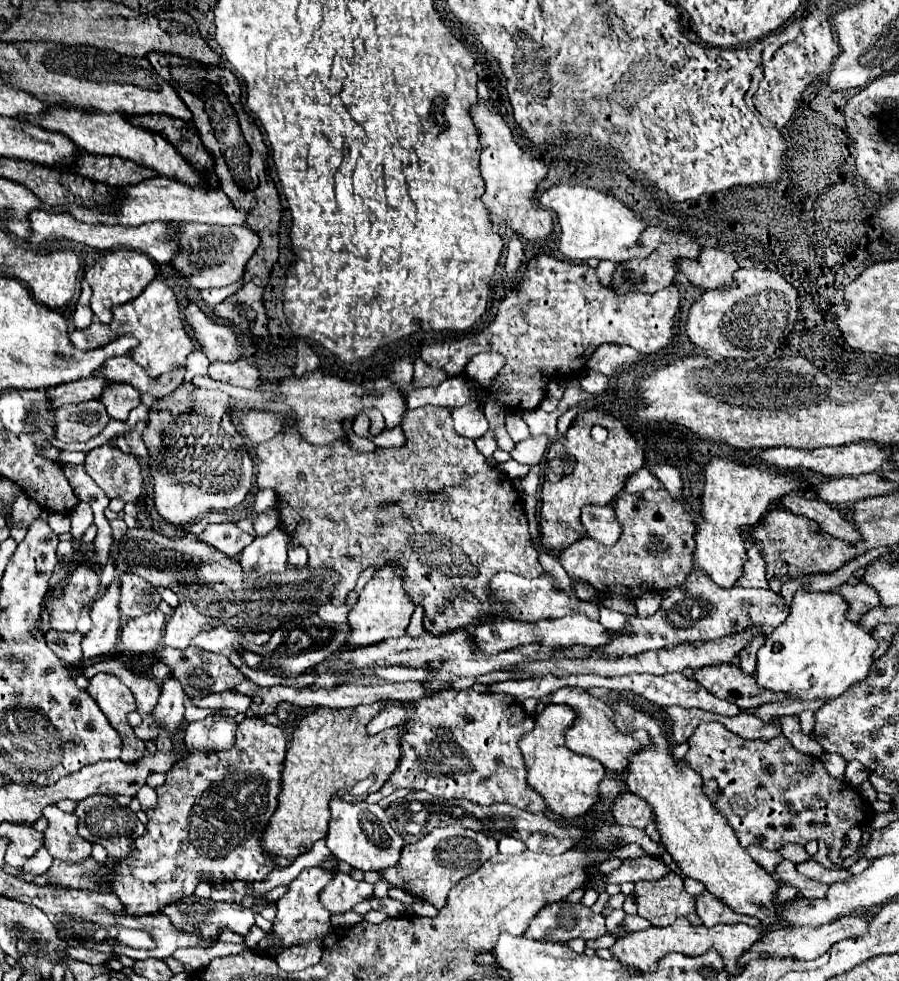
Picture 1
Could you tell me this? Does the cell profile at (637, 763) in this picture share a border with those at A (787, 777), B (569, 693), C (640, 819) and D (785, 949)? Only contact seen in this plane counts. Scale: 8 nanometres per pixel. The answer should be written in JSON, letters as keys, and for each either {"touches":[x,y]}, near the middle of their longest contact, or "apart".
{"A":{"touches":[714,803]},"B":{"touches":[628,733]},"C":{"touches":[643,801]},"D":{"touches":[773,927]}}

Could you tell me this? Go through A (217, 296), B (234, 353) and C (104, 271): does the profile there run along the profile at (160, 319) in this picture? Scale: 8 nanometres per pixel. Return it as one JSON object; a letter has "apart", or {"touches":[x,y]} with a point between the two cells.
{"A":"apart","B":{"touches":[181,314]},"C":{"touches":[130,300]}}

